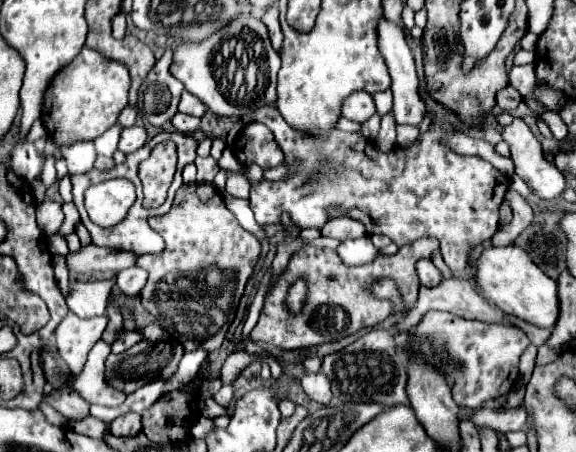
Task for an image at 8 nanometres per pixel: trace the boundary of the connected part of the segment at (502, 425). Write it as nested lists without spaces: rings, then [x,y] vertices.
[[[513,408],[513,410],[505,410],[505,412],[495,412],[495,410],[473,410],[473,422],[477,422],[477,426],[487,424],[493,426],[497,432],[511,432],[511,430],[523,430],[527,420],[525,408]]]

